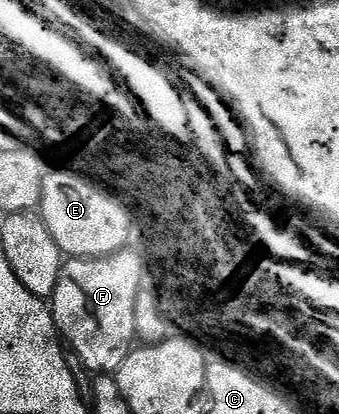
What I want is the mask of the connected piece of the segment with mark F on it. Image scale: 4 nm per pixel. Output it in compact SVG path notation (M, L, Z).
M122 250L111 256L69 258L61 265L59 286L51 298L53 320L68 347L93 371L113 374L129 357L137 340L135 302L143 290L145 264L137 252Z

